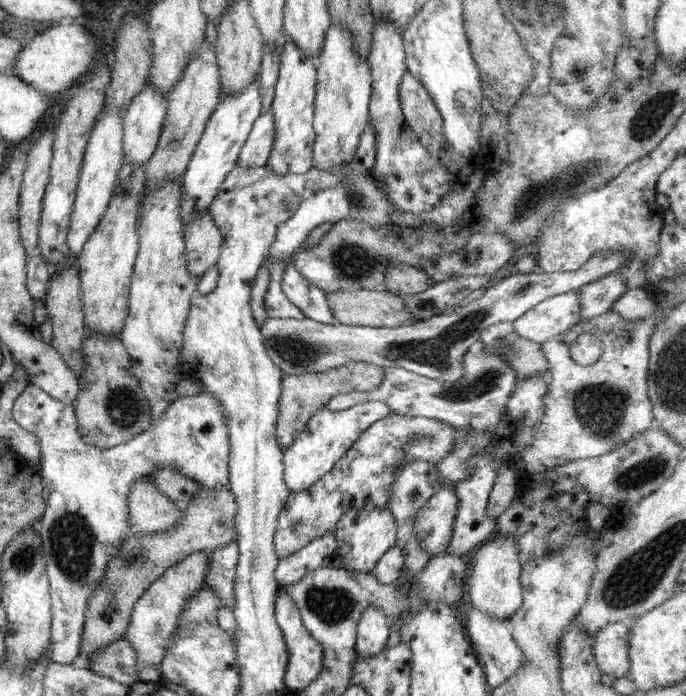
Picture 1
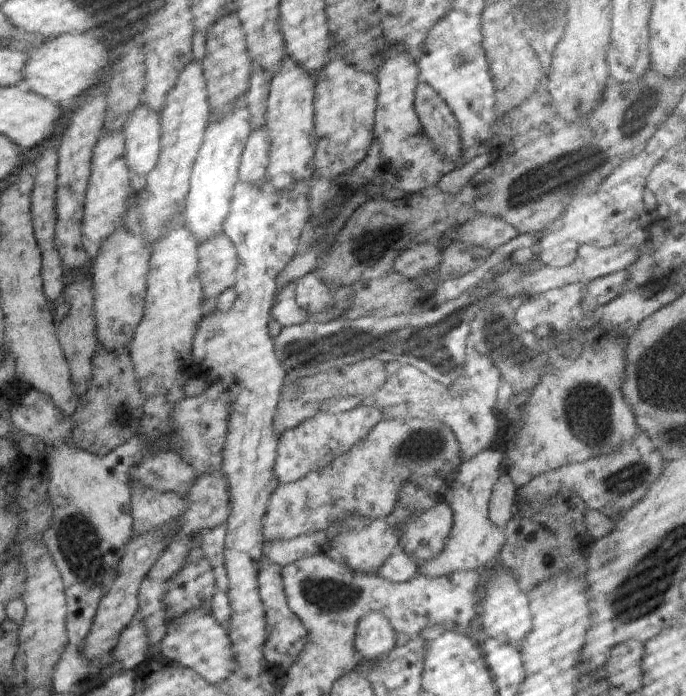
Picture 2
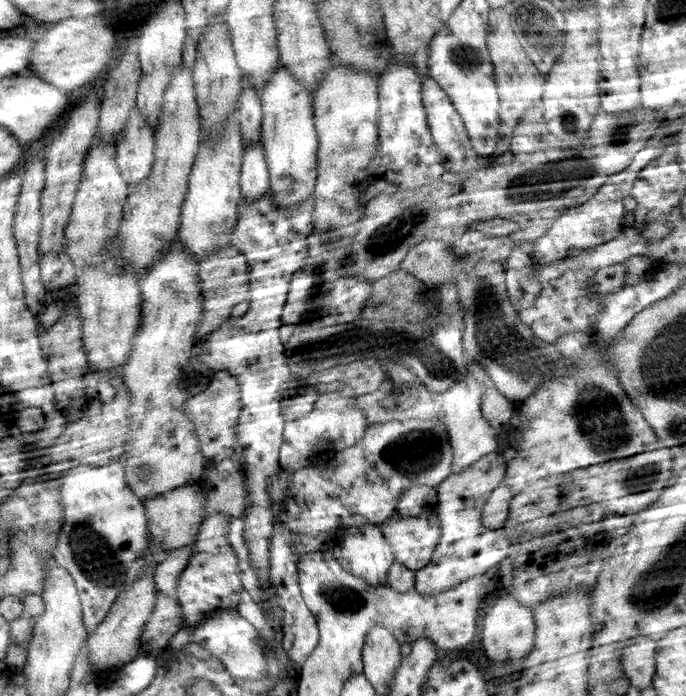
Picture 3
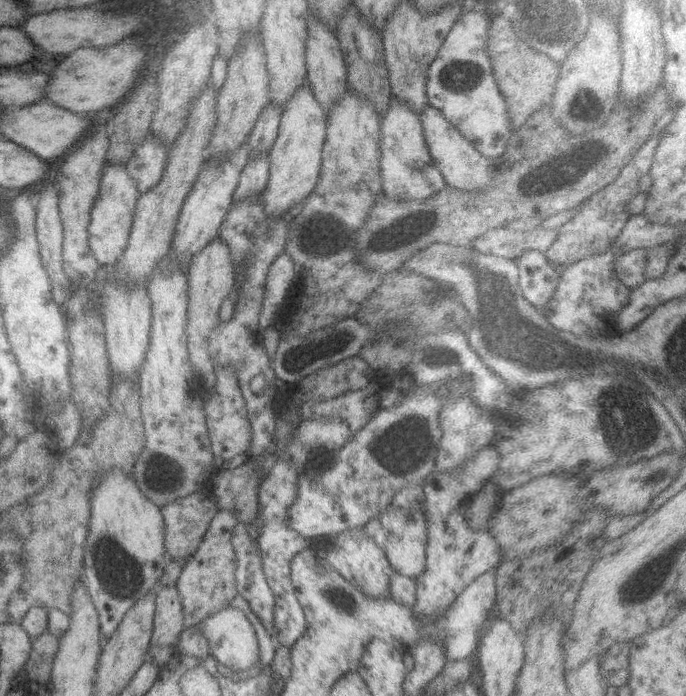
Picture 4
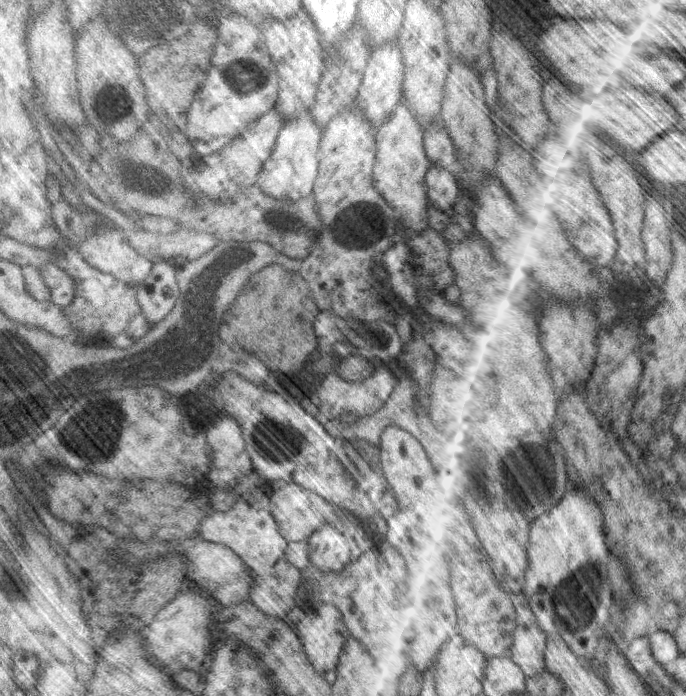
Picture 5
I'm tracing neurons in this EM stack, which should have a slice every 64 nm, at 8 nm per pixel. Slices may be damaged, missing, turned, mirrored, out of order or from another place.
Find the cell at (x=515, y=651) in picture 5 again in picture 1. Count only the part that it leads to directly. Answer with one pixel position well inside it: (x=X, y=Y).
(x=114, y=664)

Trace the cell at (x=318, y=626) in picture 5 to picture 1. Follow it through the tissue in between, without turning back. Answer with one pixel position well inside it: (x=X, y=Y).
(x=373, y=634)

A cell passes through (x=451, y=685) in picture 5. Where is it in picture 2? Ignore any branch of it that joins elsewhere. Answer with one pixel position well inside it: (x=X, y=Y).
(x=196, y=641)

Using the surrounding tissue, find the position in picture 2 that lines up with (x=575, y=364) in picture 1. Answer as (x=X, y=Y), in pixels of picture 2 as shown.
(x=562, y=361)

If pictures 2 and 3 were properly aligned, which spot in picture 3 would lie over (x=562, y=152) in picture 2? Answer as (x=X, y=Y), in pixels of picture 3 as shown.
(x=553, y=160)

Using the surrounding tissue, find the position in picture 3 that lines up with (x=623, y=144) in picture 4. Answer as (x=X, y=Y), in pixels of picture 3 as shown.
(x=605, y=165)

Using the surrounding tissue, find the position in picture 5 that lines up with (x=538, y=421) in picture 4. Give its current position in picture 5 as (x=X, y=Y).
(x=172, y=426)

